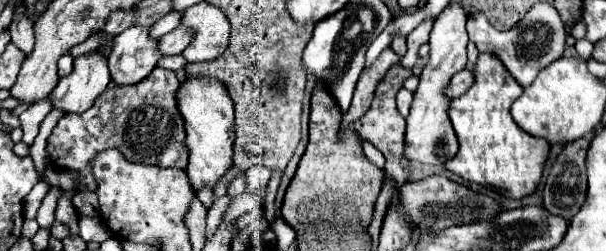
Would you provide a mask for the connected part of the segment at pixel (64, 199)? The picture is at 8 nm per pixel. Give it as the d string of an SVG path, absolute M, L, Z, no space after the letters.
M61 190L61 196L57 200L55 218L61 220L63 224L67 224L69 230L71 230L71 234L79 234L79 226L73 226L73 220L77 220L77 216L75 216L75 206L71 204L71 198L73 198L73 194Z

